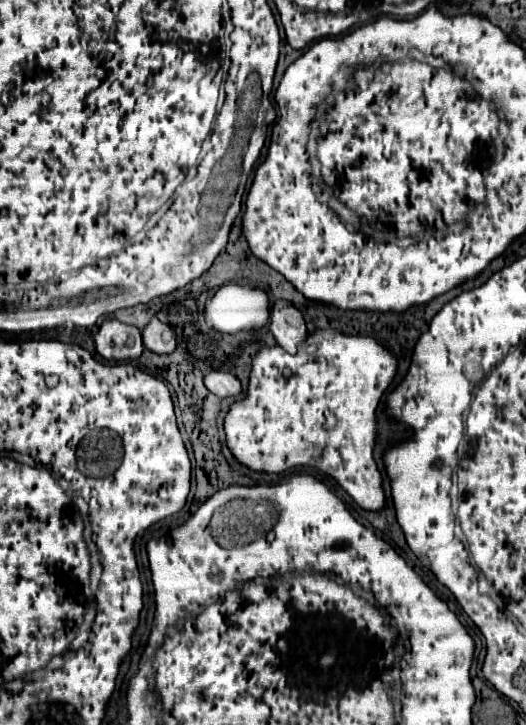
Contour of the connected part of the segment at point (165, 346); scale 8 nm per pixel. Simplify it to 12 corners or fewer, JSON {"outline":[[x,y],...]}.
{"outline":[[159,319],[141,331],[143,345],[153,353],[173,353],[177,337]]}

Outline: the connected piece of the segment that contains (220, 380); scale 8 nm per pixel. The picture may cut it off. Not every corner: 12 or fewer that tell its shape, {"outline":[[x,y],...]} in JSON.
{"outline":[[225,371],[205,375],[219,399],[241,395],[239,379]]}

